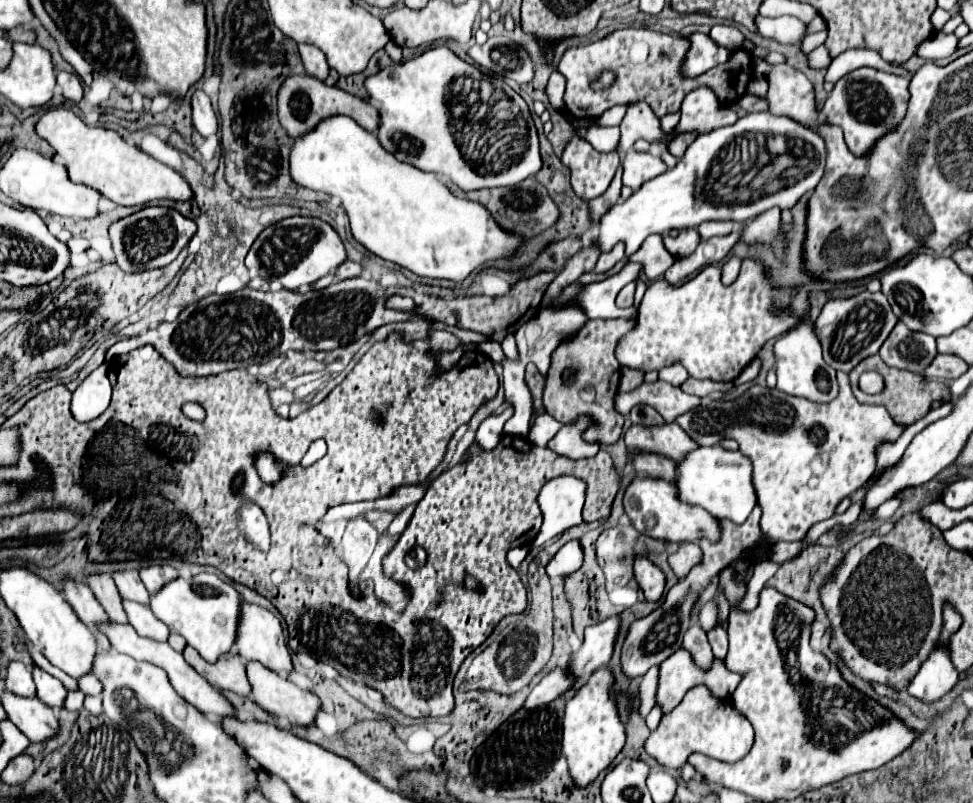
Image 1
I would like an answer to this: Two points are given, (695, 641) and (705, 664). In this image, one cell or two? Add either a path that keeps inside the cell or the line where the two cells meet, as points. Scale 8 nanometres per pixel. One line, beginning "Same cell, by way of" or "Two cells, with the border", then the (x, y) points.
Same cell, by way of (702, 653)

